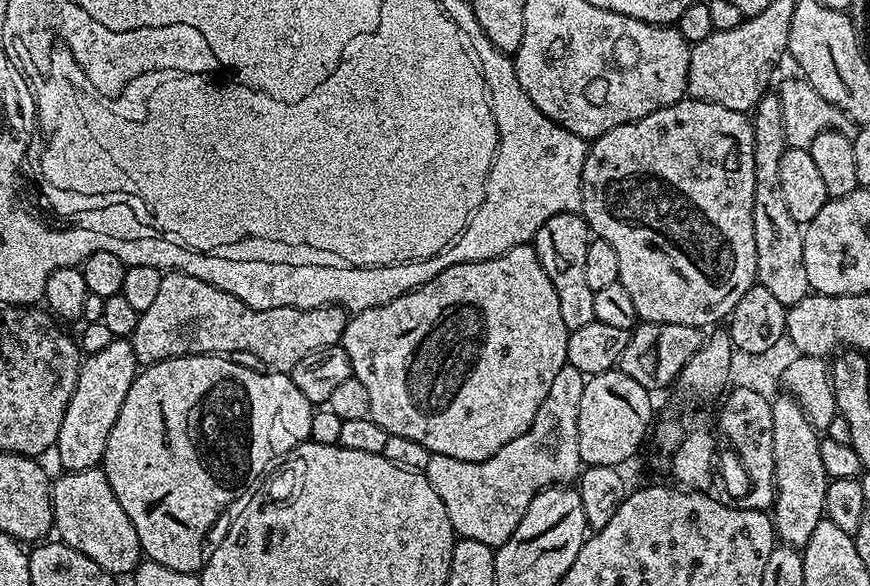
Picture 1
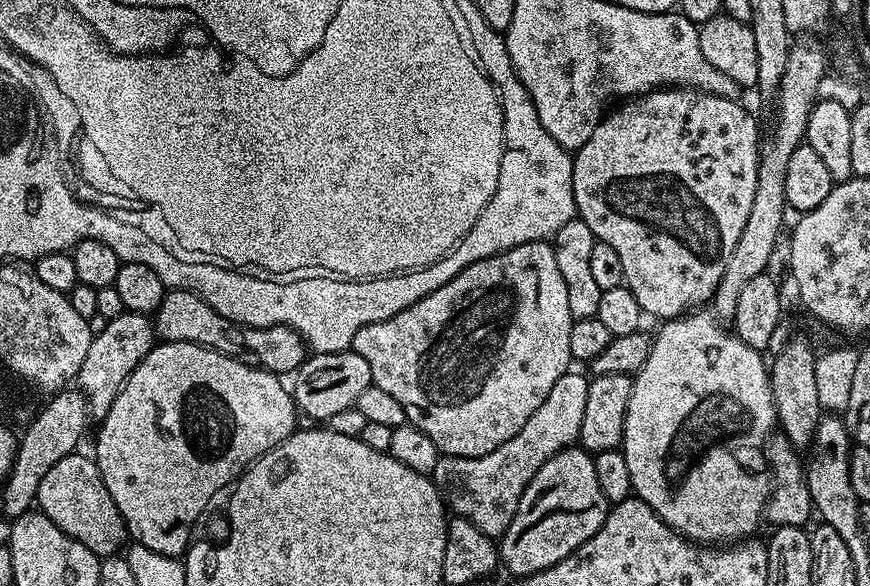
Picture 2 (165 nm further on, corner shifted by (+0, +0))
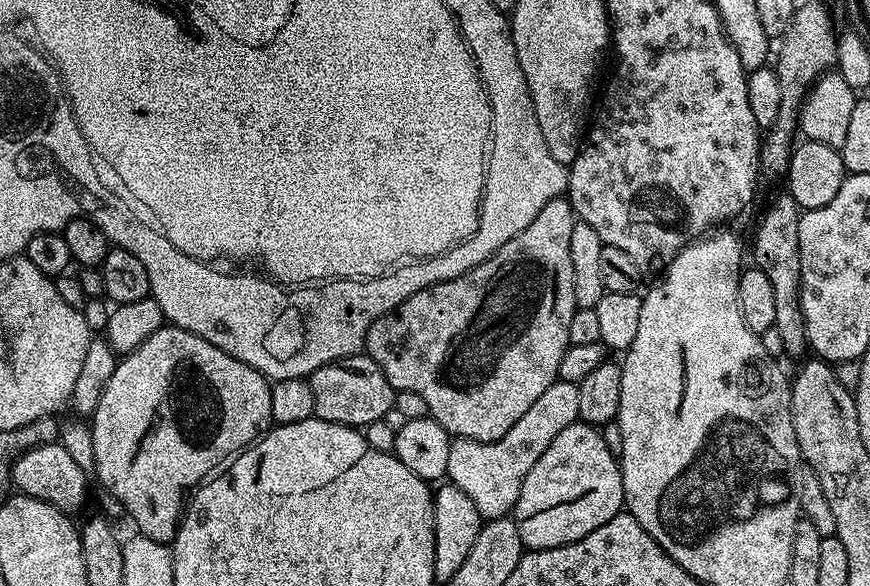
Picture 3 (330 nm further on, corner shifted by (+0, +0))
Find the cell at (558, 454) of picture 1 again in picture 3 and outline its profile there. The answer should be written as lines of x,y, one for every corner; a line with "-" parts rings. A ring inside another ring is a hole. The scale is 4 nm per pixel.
557,378
544,391
542,398
538,398
538,402
534,402
534,406
530,406
530,410
526,410
526,414
502,434
500,440
453,439
447,479
458,486
474,506
478,506
485,521
505,519
515,509
522,494
522,482
526,482
526,474
530,474
534,462
546,454
546,446
550,446
566,426
579,420
577,385

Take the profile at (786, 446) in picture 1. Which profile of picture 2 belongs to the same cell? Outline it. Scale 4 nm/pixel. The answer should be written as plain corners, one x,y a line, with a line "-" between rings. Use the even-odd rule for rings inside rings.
789,335
788,341
780,353
773,355
770,360
770,379
772,382
772,401
776,407
776,422
779,431
790,438
790,442
797,450
807,449
811,445
814,434
820,425
822,409
818,402
818,390
814,379
814,366
816,365
817,349
812,349
812,344
804,336

